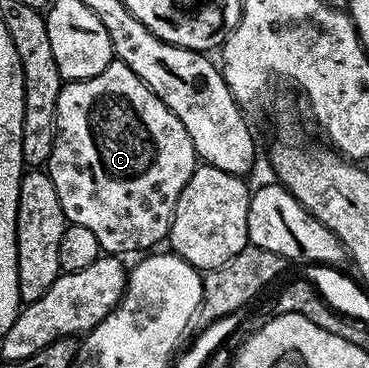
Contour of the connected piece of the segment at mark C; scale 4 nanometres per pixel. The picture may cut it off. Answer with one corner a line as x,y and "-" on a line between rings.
112,59
111,64
105,66
105,70
101,70
101,74
97,74
93,78
64,83
63,88
59,91
55,141
53,142
51,156
47,159
45,165
45,171
47,177
53,182
53,190
57,190
57,198
61,202
64,221
67,224
85,226
85,230
90,230
97,237
100,249
104,253
124,254
123,252
139,252
138,254
143,254
159,246
154,246
154,244
161,242
163,244
168,239
168,232
171,220
174,218
177,200
181,197
181,192
184,190
186,183
189,182
190,176
194,174
196,167
197,157
193,150
193,142
189,142
189,134
185,134
185,126
181,126
179,119
166,108
164,102
161,102
157,94
129,66
123,64
119,59

